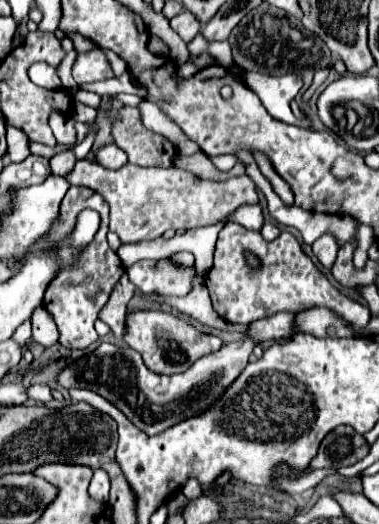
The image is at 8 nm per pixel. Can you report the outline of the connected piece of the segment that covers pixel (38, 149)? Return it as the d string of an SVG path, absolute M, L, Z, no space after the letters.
M30 140L31 154L38 155L38 156L46 156L46 158L50 158L50 156L54 156L55 154L58 154L66 150L70 150L72 148L73 147L70 147L61 143L57 143L56 146L54 147L48 147L41 143L32 142Z

